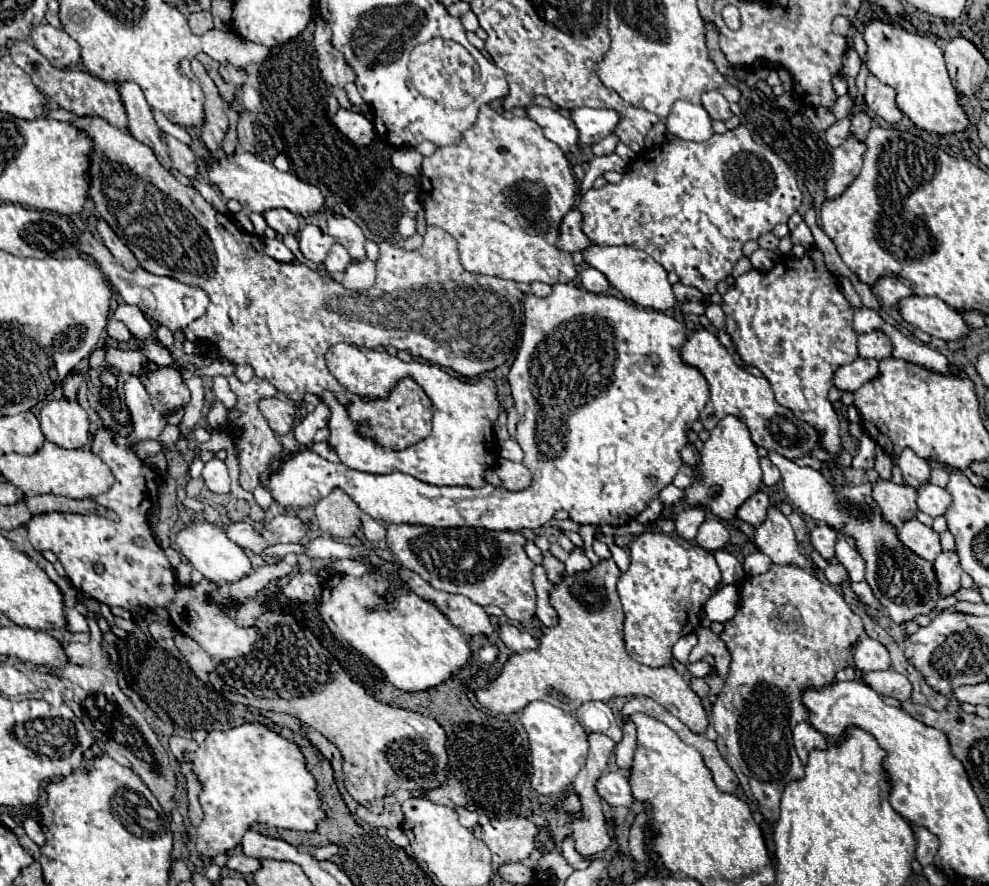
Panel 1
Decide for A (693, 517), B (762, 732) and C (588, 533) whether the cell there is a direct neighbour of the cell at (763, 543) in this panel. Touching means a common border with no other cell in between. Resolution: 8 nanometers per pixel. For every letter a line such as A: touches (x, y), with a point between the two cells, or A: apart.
A: apart
B: touches (805, 569)
C: apart

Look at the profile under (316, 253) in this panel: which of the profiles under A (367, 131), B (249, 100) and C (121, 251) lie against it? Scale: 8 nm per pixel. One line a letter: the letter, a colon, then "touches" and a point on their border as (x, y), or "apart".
A: apart
B: apart
C: apart

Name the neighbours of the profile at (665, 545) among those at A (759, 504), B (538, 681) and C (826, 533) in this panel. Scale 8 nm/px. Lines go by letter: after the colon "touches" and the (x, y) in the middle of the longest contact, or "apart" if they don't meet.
A: apart
B: touches (623, 631)
C: apart

